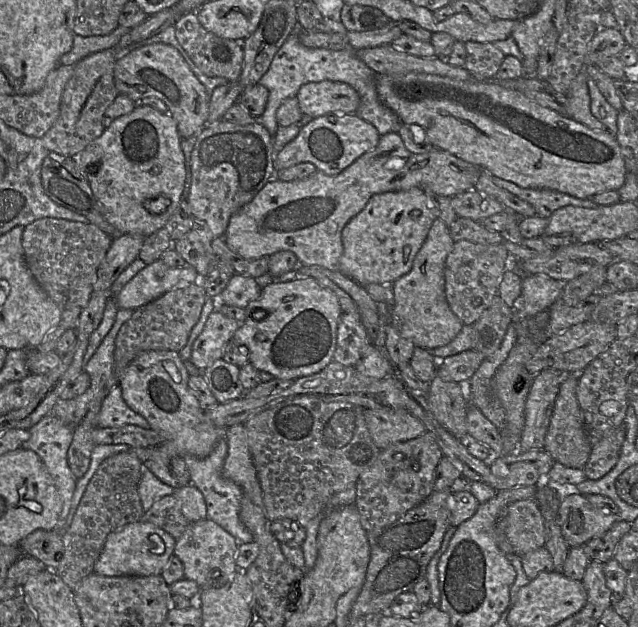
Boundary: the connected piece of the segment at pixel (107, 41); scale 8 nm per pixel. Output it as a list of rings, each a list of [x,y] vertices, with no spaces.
[[[118,26],[107,35],[80,36],[74,34],[73,45],[69,52],[62,55],[60,63],[64,65],[75,65],[87,56],[105,50],[115,48],[123,35],[128,33],[129,28]]]

